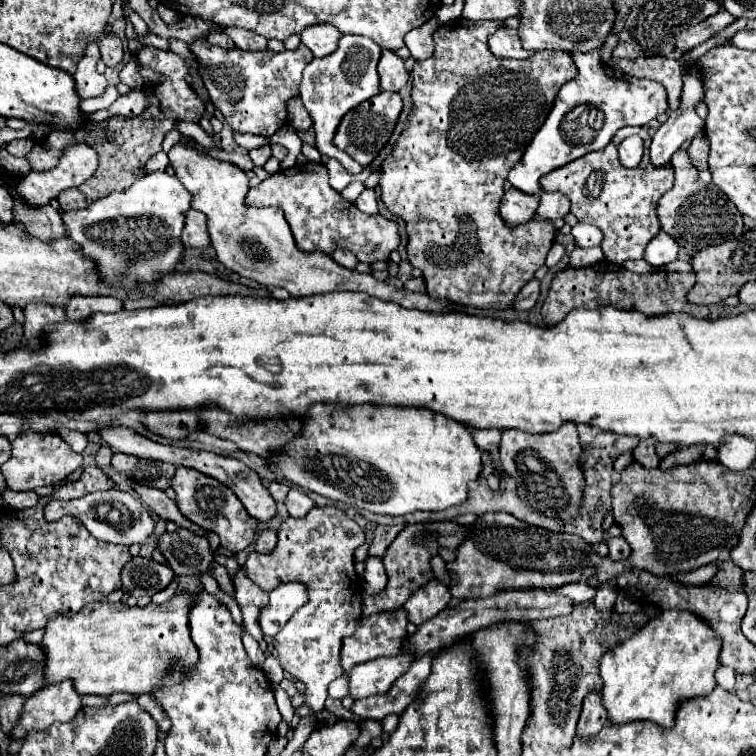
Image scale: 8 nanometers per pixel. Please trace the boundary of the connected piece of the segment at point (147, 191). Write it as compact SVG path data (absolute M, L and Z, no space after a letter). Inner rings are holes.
M152 172L138 178L128 190L112 192L82 210L70 210L62 214L68 236L74 244L80 246L82 254L92 258L92 262L100 268L102 282L106 286L126 286L132 290L134 286L156 282L162 274L176 272L176 266L182 262L184 244L182 244L182 228L186 222L186 212L190 210L190 192L182 186L176 176L168 176L166 172Z

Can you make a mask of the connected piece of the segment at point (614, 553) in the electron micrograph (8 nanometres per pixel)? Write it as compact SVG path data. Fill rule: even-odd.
M622 536L608 538L608 548L610 548L610 558L612 560L624 560L624 558L630 556L630 546Z

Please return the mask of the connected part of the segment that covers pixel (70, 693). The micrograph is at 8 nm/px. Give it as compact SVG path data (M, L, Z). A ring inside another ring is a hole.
M72 682L44 686L26 700L22 718L12 730L12 738L18 740L32 730L46 730L56 720L70 722L80 708L80 694L76 694Z

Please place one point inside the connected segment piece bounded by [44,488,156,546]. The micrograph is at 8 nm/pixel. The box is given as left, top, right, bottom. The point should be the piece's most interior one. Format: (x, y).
(114, 516)

